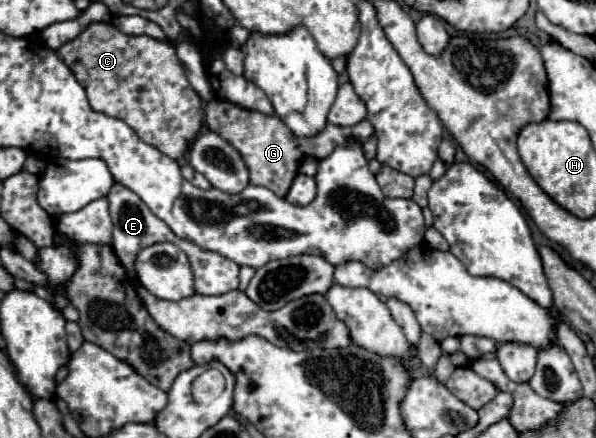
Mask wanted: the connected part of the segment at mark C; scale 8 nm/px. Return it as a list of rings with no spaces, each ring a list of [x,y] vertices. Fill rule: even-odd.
[[[91,23],[79,37],[59,47],[57,55],[75,73],[95,111],[123,119],[145,143],[171,159],[185,155],[201,129],[203,101],[189,85],[169,41],[131,37],[111,23]]]

